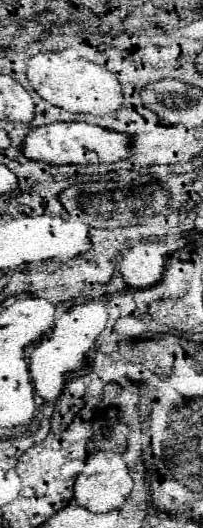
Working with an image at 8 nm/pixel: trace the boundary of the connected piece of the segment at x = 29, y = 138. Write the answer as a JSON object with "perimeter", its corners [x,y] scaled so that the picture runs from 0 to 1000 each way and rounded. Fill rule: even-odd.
{"perimeter":[[[325,229],[325,233],[256,233],[256,237],[148,244],[118,256],[99,286],[128,301],[187,301],[256,313],[305,313],[305,309],[404,313],[404,309],[493,309],[493,305],[512,309],[591,305],[631,297],[650,275],[660,267],[640,267],[631,256],[591,248],[542,248],[542,244],[404,233],[404,229]]]}

